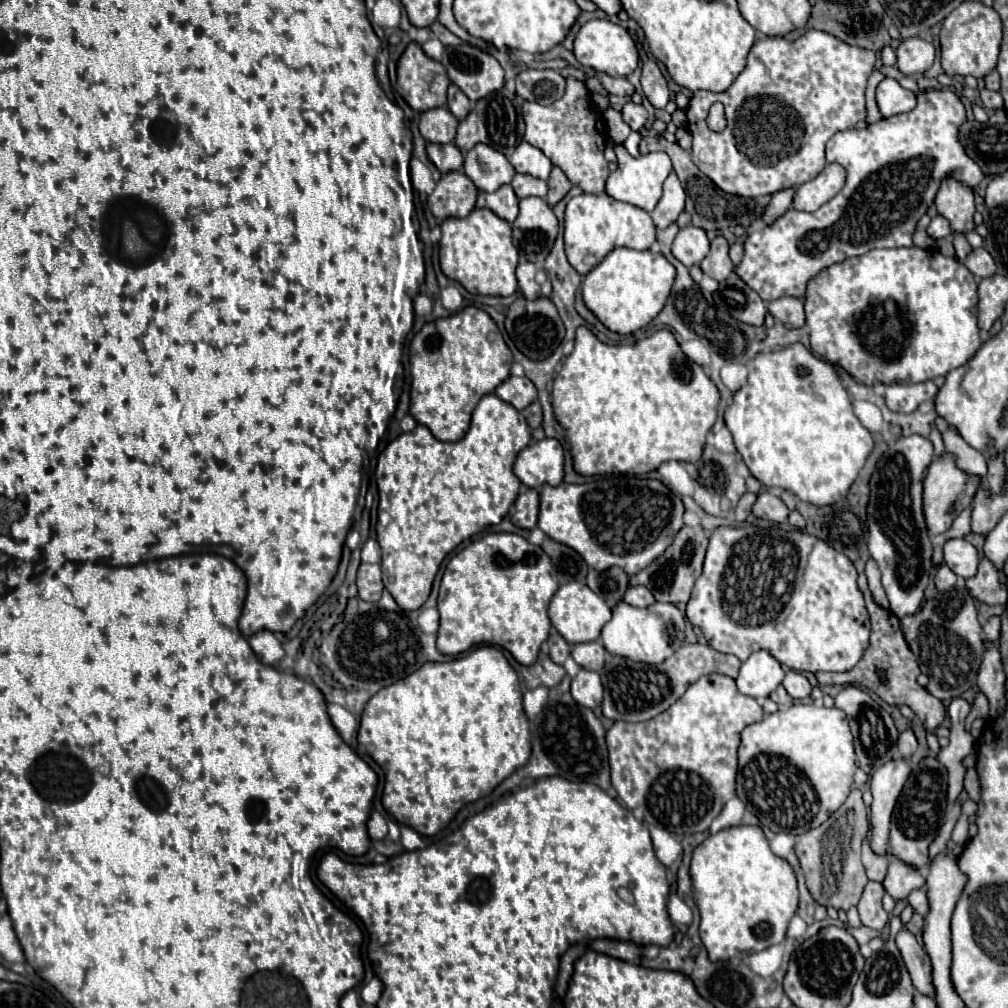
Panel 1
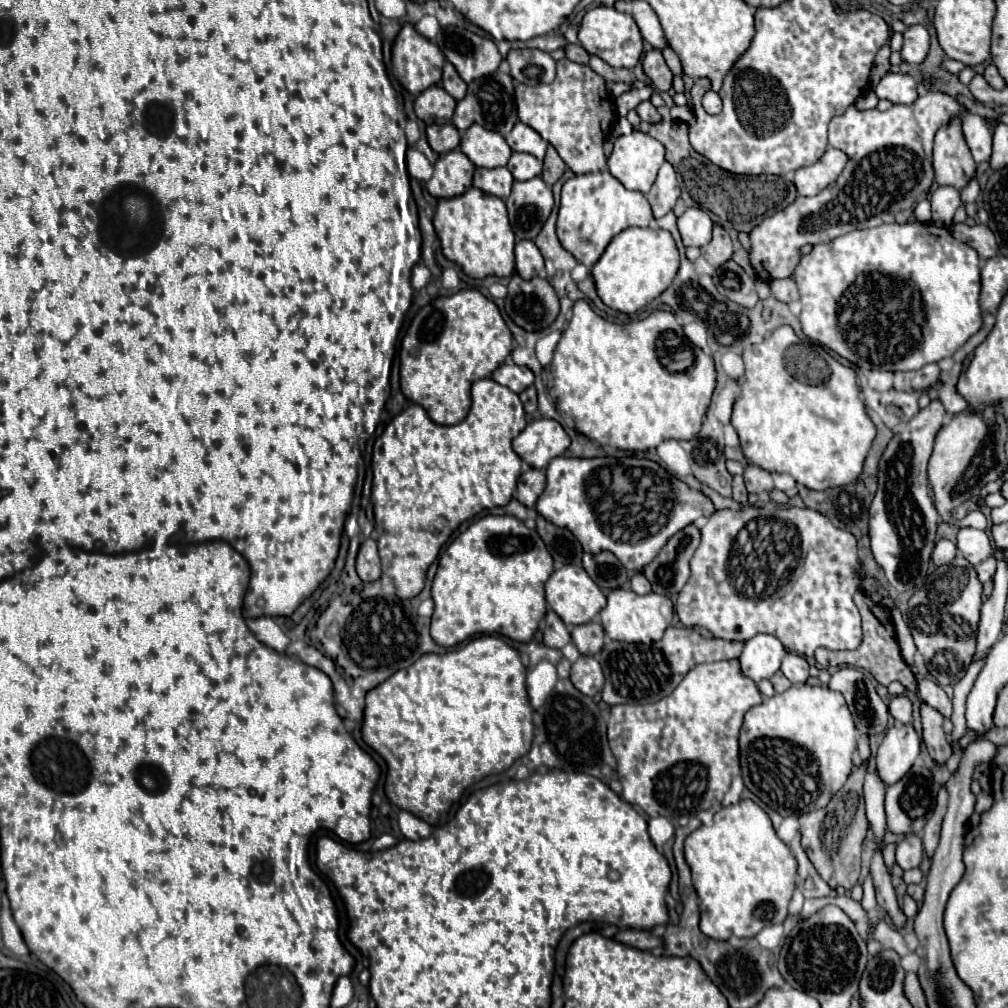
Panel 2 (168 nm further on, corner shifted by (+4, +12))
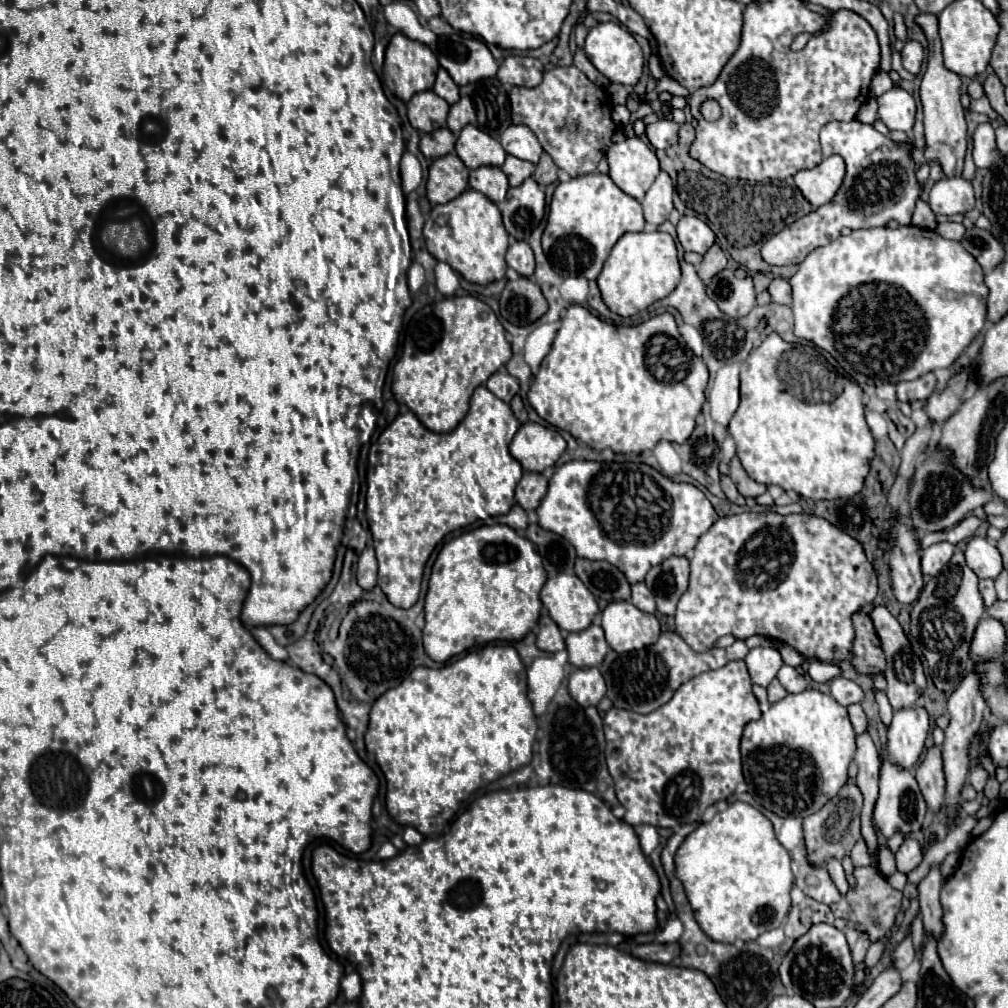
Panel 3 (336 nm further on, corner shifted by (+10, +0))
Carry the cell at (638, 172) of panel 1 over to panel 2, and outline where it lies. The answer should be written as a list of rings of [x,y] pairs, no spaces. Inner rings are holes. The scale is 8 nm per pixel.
[[[634,130],[630,136],[620,136],[614,142],[614,152],[608,158],[608,170],[626,188],[646,194],[652,188],[662,162],[664,146],[652,136]]]

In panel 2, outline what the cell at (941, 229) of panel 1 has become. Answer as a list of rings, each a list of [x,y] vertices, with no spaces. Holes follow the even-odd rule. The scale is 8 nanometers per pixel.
[[[938,186],[930,194],[930,202],[932,202],[932,222],[936,226],[950,228],[956,208],[962,204],[960,192],[954,186]]]

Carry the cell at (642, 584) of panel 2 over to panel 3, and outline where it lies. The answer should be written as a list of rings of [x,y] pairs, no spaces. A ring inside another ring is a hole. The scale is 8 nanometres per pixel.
[[[644,582],[632,586],[632,598],[630,598],[630,602],[632,602],[636,608],[644,610],[644,612],[656,612],[654,596],[652,596],[652,592],[646,588]]]

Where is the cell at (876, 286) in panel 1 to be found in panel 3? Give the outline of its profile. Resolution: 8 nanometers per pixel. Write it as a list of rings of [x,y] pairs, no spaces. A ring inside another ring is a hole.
[[[902,226],[898,230],[892,228],[870,228],[870,230],[854,230],[850,236],[840,236],[834,242],[810,252],[806,260],[800,264],[800,270],[790,278],[792,286],[792,312],[794,312],[794,334],[798,338],[804,338],[818,348],[830,352],[834,360],[846,370],[846,374],[856,382],[856,384],[870,384],[870,386],[880,386],[880,384],[898,384],[904,380],[916,380],[928,372],[934,372],[938,368],[950,368],[952,362],[966,350],[966,346],[972,342],[972,338],[984,328],[986,322],[986,284],[984,284],[984,274],[978,262],[974,260],[972,254],[968,254],[960,242],[946,240],[934,230],[918,230],[914,226]]]

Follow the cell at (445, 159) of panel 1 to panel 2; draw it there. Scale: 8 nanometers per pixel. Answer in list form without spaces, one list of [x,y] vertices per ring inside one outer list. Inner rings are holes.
[[[446,122],[446,124],[432,124],[432,126],[426,128],[426,134],[428,134],[430,148],[434,152],[438,152],[438,154],[456,150],[460,146],[460,134],[450,122]]]

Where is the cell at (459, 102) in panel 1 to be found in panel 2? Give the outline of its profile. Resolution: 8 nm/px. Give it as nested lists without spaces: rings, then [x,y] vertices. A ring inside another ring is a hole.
[[[450,62],[444,64],[442,88],[444,88],[454,100],[462,100],[464,94],[466,94],[466,82],[456,74],[456,68],[454,68]]]

